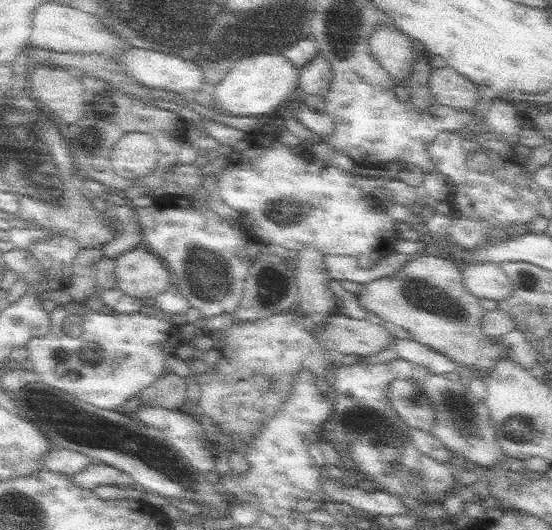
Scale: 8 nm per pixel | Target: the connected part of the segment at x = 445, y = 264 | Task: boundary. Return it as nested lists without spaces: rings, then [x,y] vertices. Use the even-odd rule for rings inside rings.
[[[418,254],[391,276],[381,277],[361,285],[364,289],[357,294],[357,301],[365,310],[377,315],[382,322],[396,324],[407,331],[416,342],[433,348],[461,367],[469,367],[477,375],[475,378],[482,380],[489,371],[495,369],[497,362],[509,355],[507,350],[509,346],[504,339],[493,340],[483,332],[481,321],[484,312],[487,311],[482,308],[479,297],[468,291],[464,285],[463,268],[457,267],[453,260]]]

